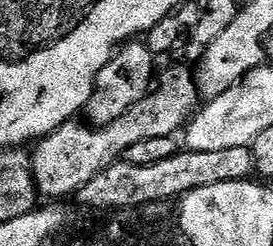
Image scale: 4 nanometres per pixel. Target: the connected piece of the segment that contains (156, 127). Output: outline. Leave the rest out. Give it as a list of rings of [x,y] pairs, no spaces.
[[[176,66],[162,75],[160,72],[159,82],[149,95],[108,127],[70,121],[40,140],[31,151],[38,192],[44,198],[46,195],[49,201],[61,201],[57,199],[65,199],[68,195],[69,198],[76,196],[77,191],[83,189],[87,181],[99,177],[103,169],[122,162],[131,145],[139,145],[139,141],[152,141],[155,137],[176,136],[193,119],[199,107],[194,72],[188,66]]]

